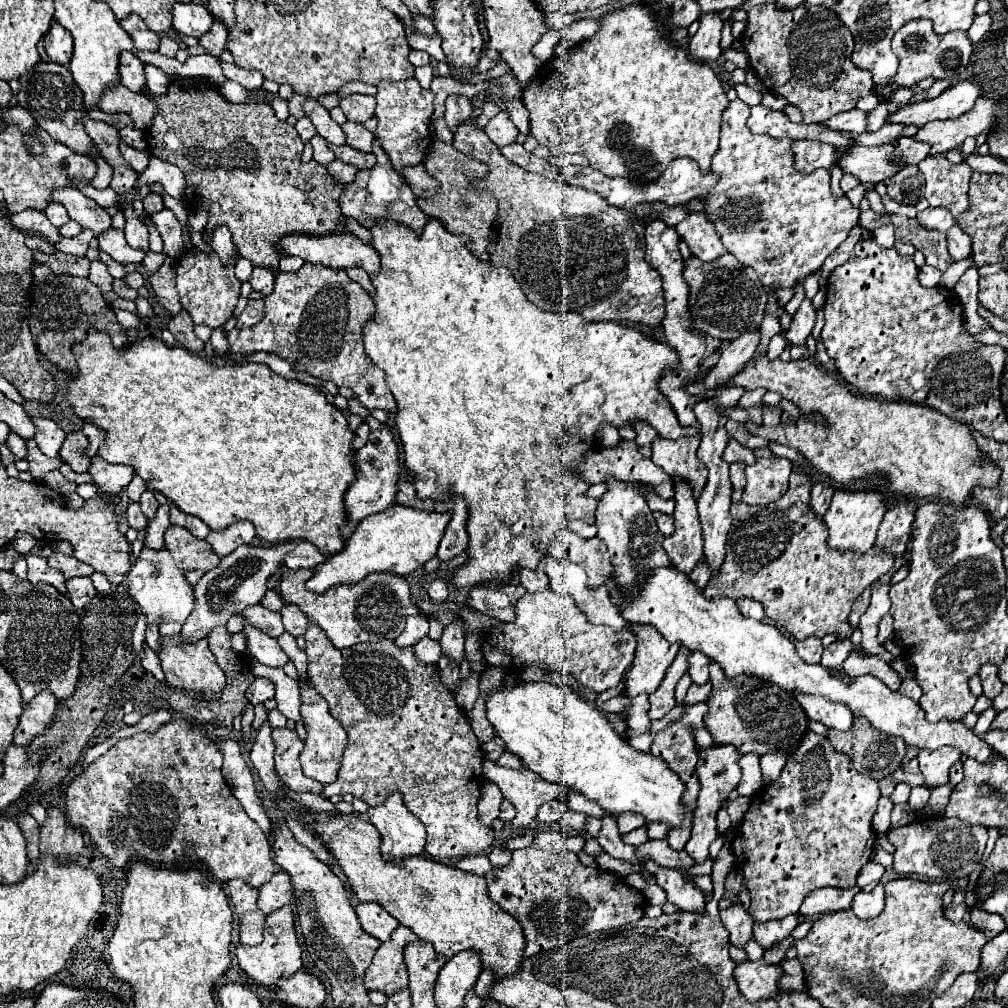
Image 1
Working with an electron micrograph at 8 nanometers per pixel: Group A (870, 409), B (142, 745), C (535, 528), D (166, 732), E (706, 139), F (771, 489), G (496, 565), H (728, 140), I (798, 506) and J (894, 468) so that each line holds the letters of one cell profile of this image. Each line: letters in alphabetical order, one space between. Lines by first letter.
A J
B D
C G
E
F
H
I

